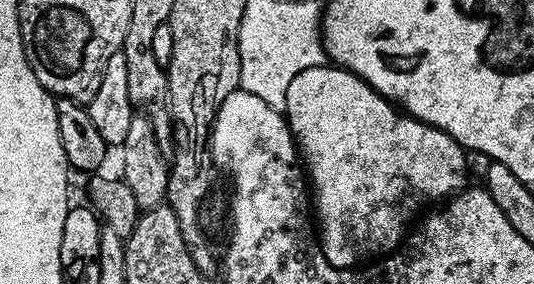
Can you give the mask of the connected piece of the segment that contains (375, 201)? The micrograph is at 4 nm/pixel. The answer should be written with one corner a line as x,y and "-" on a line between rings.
340,66
308,68
303,70
303,74
295,74
295,79
292,80
291,86
287,86
287,98
285,99
283,115
289,125
290,132
293,133
293,142
297,145
299,160
303,165
303,172
307,177
308,187
311,189
311,212
315,217
315,228
319,233
321,252
327,258
327,262
331,262
331,266
336,268
355,268
362,262
369,262
374,258
384,258
389,253
396,252
406,239
407,233
414,223
413,215
424,204
433,204
434,202
445,200
441,192
425,192
425,188
417,188
417,184
413,184
413,164
417,164
417,156
409,156
409,148
401,148
401,140
397,140
397,136
393,136
393,128
397,128
397,124
413,124
415,117
408,114
405,119
401,120
404,114
404,111
398,110
388,100
383,99
371,85
363,82
357,73
348,72
346,68

